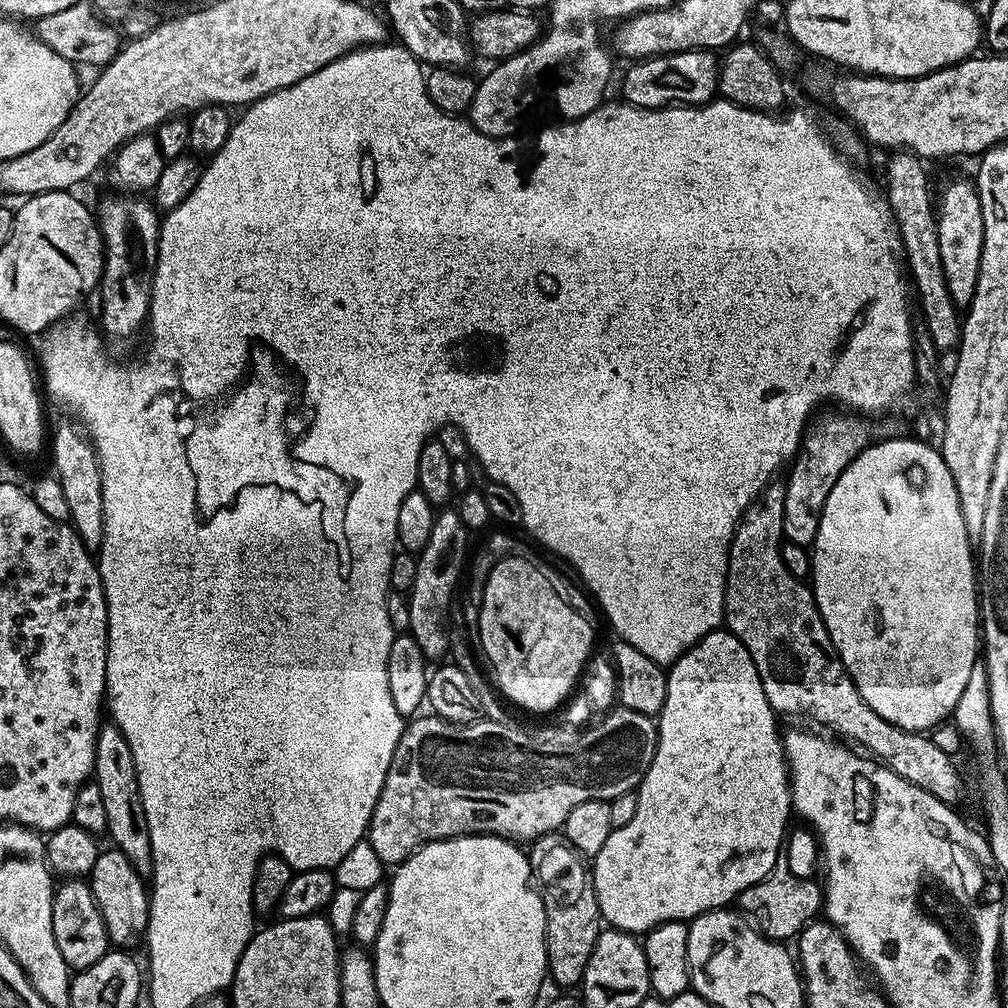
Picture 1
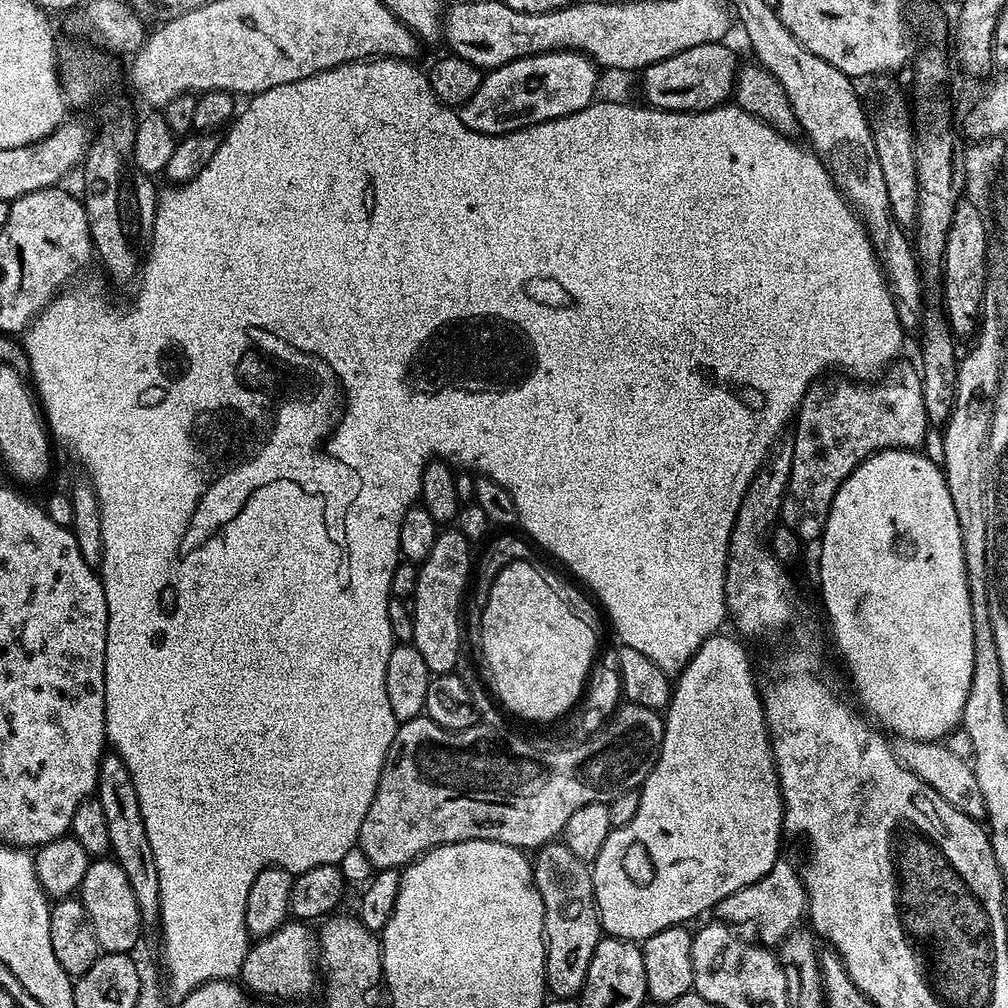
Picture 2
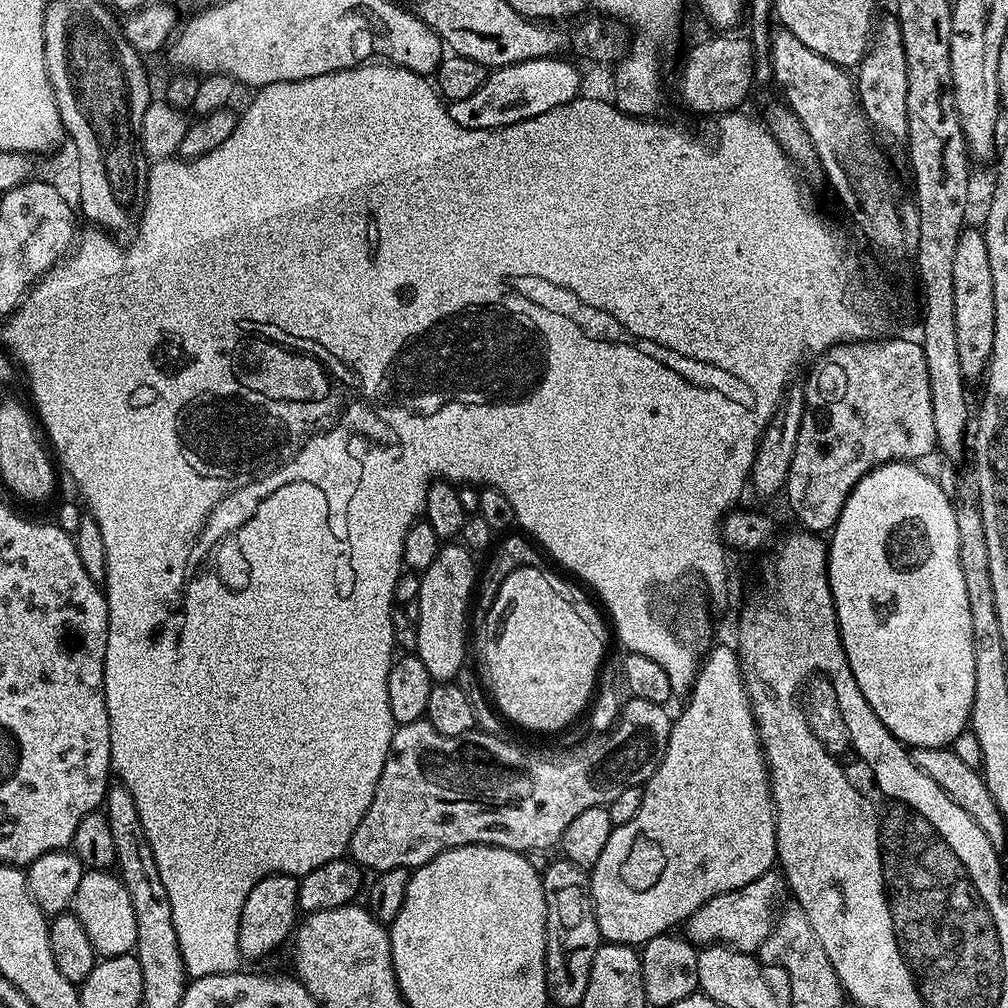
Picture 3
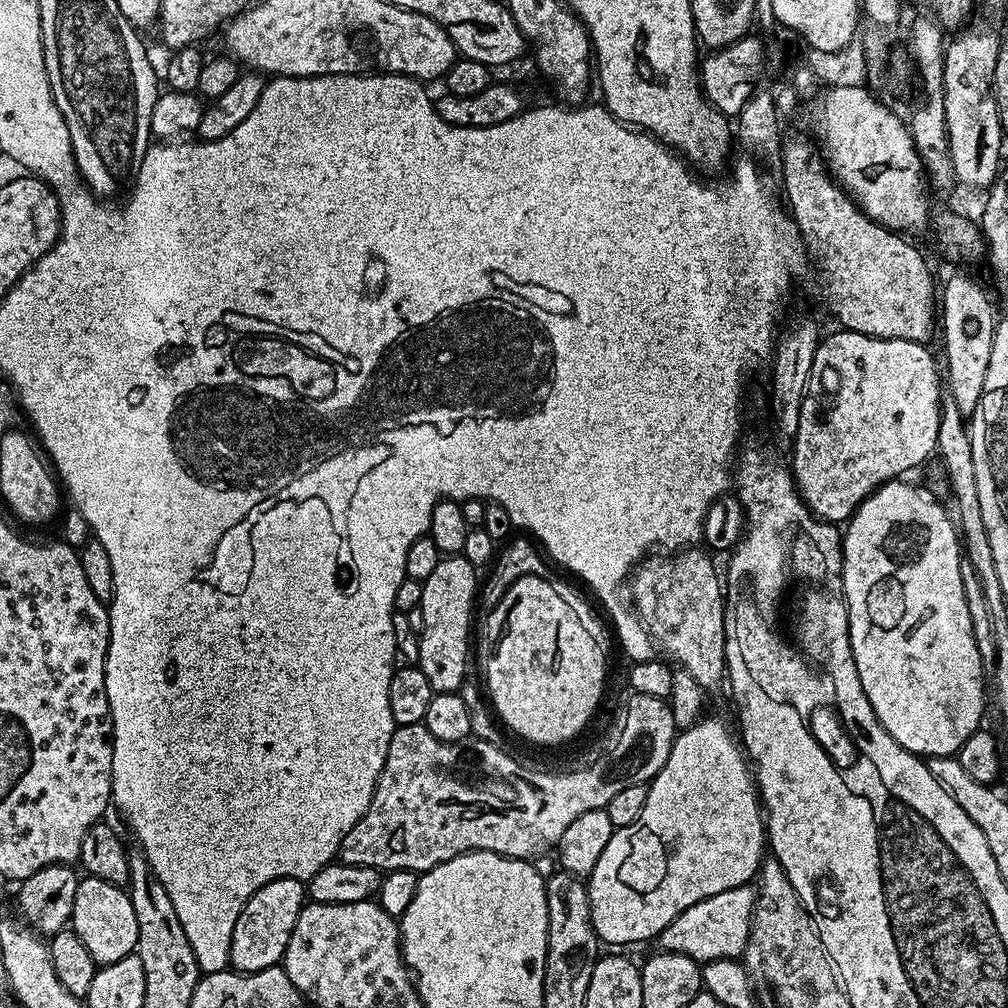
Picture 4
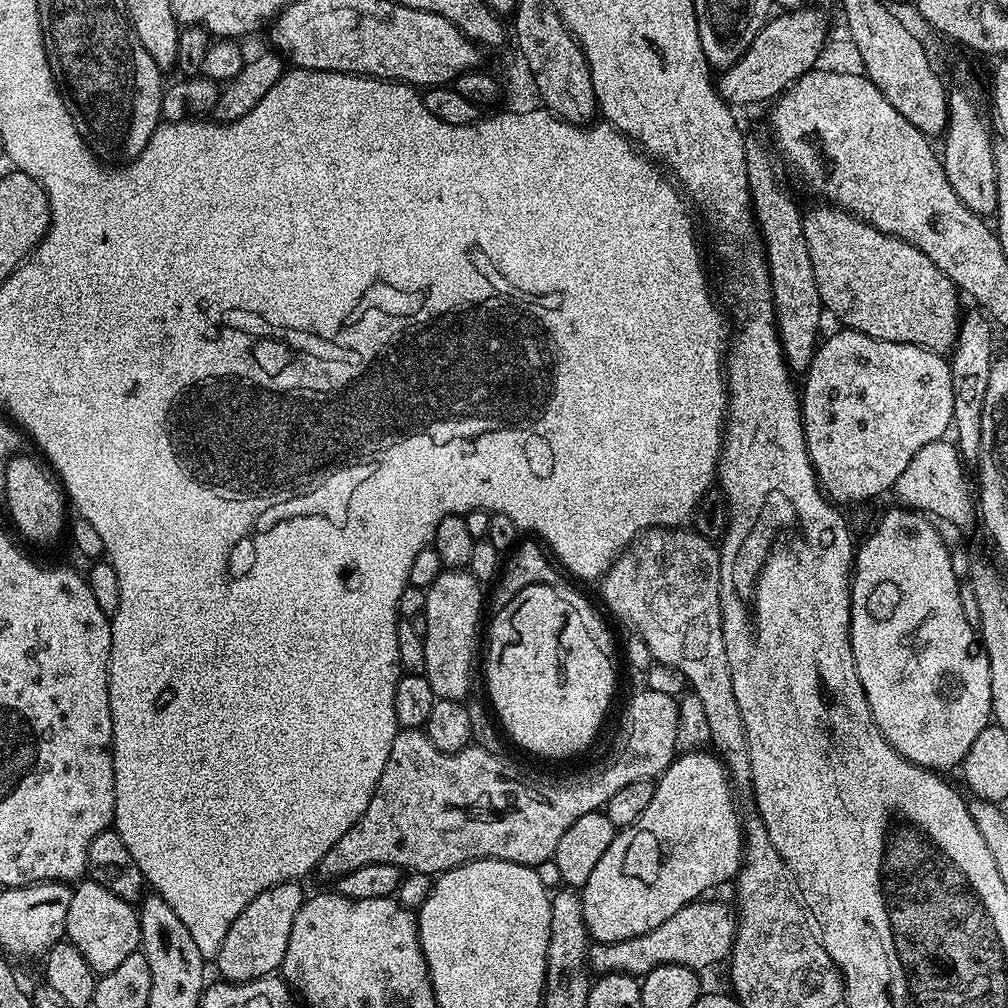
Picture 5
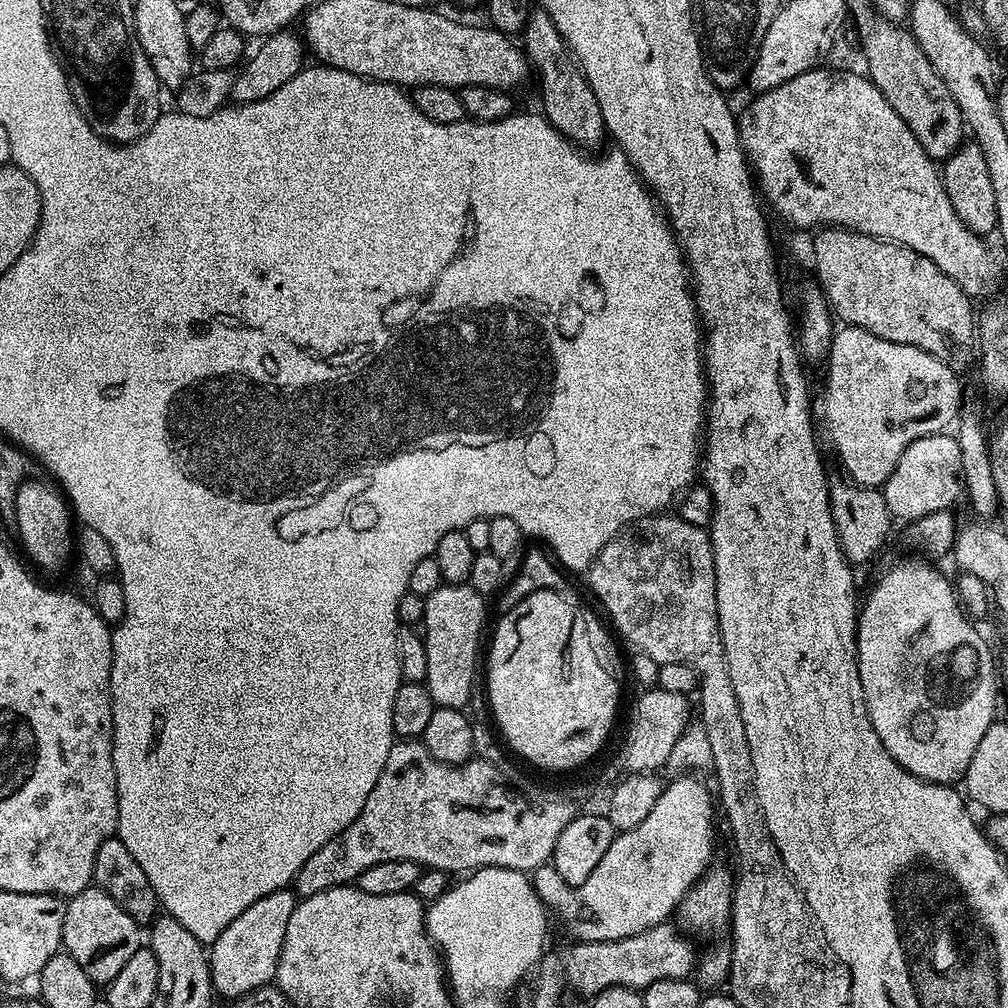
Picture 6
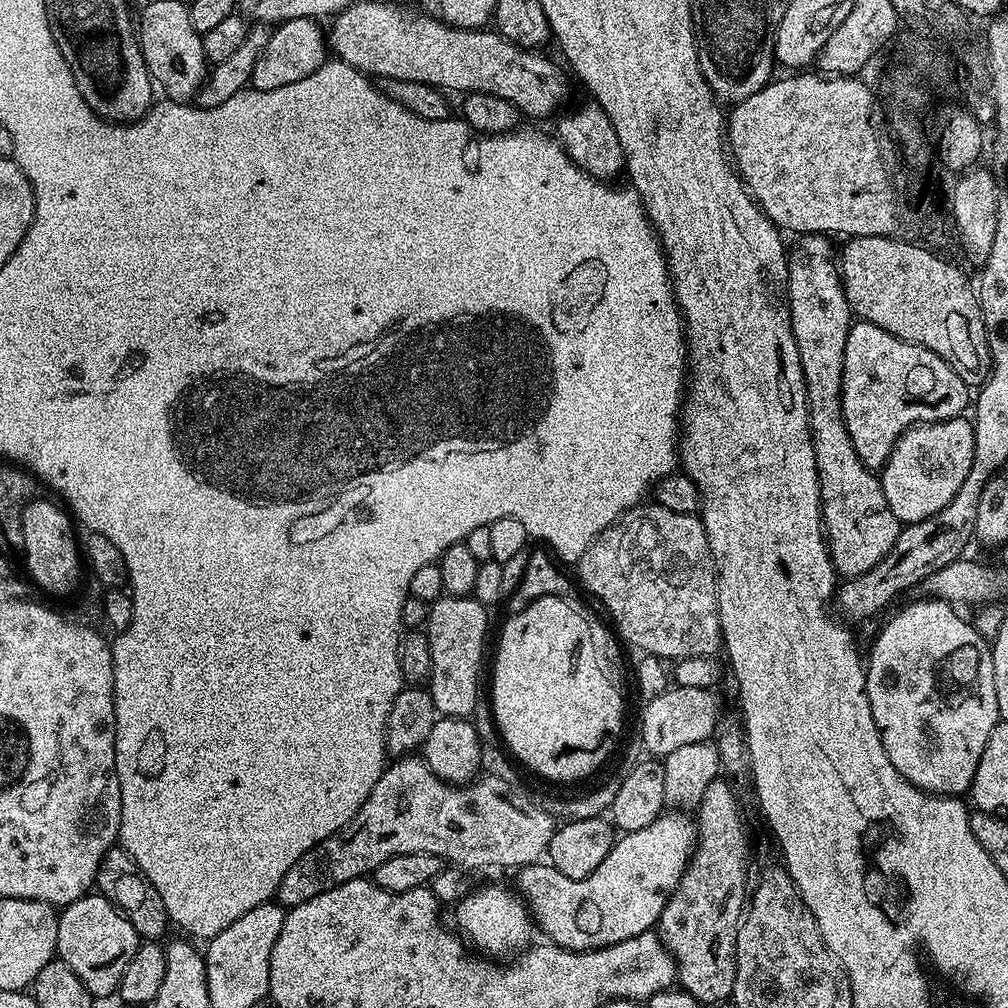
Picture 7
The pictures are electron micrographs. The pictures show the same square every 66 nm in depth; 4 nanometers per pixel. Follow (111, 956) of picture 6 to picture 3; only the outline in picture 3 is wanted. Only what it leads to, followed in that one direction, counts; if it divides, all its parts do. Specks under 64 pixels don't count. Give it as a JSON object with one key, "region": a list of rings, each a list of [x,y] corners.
{"region":[[[85,871],[82,882],[78,882],[74,915],[85,927],[90,946],[94,946],[97,957],[127,956],[135,949],[134,905],[130,903],[130,894],[115,871]]]}

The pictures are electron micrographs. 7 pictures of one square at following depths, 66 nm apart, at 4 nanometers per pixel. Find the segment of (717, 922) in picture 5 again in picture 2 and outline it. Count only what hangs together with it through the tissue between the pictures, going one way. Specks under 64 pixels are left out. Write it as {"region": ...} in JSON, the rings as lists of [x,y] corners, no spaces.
{"region":[[[787,858],[777,860],[776,865],[758,882],[726,894],[714,909],[717,921],[733,926],[749,924],[756,931],[755,939],[765,946],[779,946],[794,931],[801,927],[808,910],[808,891],[804,889],[804,877]]]}

